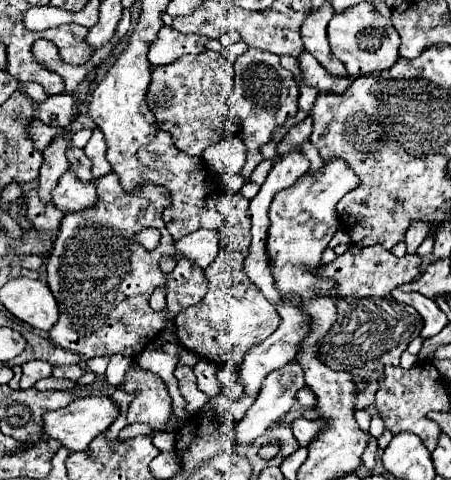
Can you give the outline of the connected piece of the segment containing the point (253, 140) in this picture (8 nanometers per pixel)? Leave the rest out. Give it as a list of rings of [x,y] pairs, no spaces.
[[[249,49],[235,61],[235,91],[229,101],[229,113],[241,121],[241,139],[247,147],[247,157],[241,175],[246,183],[250,182],[250,174],[260,163],[256,161],[261,161],[259,149],[271,141],[271,135],[279,125],[283,125],[289,117],[297,113],[297,99],[299,85],[293,73],[281,67],[279,55],[261,49]]]

